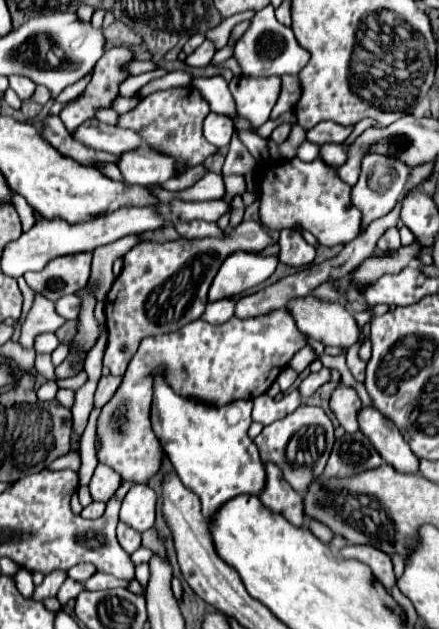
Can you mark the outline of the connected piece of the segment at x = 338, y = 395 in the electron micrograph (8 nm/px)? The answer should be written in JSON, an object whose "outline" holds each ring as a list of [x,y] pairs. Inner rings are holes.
{"outline":[[[339,382],[339,386],[331,394],[329,406],[339,420],[339,426],[345,428],[347,434],[355,434],[359,430],[357,416],[359,416],[359,410],[361,410],[361,400],[359,400],[357,390],[353,386]]]}

